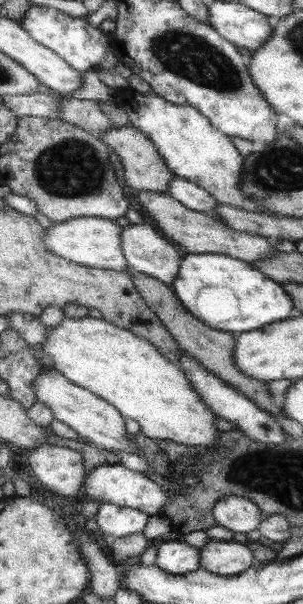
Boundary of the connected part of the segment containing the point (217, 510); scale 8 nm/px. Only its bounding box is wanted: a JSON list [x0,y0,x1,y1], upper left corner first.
[212,497,263,533]

